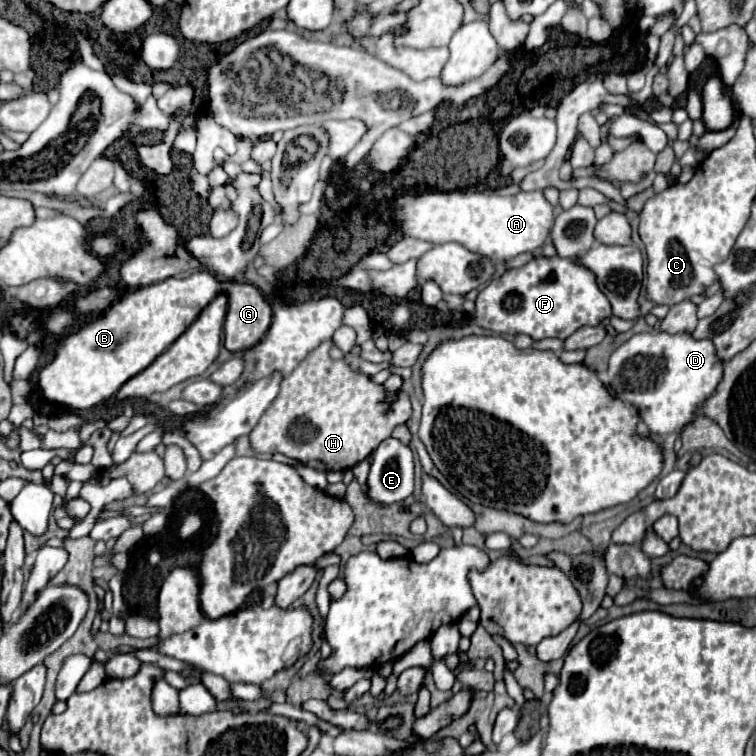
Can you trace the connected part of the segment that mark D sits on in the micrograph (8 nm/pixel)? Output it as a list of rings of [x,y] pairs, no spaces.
[[[692,332],[636,334],[610,356],[608,382],[620,400],[640,410],[642,422],[652,434],[664,436],[680,432],[696,418],[698,408],[716,394],[724,364],[710,338],[698,340]]]

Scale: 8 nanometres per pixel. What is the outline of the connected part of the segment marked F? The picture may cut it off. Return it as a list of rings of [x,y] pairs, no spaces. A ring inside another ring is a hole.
[[[534,258],[520,268],[510,268],[500,278],[492,280],[476,298],[476,324],[498,334],[528,334],[534,340],[562,338],[580,330],[582,326],[598,326],[604,318],[610,318],[610,302],[598,290],[596,278],[590,270],[574,264],[570,258]]]

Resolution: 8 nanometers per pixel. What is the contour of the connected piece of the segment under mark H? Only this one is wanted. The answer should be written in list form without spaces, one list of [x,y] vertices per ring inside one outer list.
[[[332,340],[322,342],[316,350],[312,350],[304,358],[304,362],[300,362],[300,366],[292,374],[288,374],[282,380],[278,398],[264,412],[264,416],[260,418],[260,422],[256,424],[256,428],[250,434],[250,442],[256,452],[260,452],[260,454],[282,452],[290,458],[300,460],[302,464],[306,464],[310,468],[324,470],[324,472],[348,470],[354,464],[362,462],[364,458],[368,458],[370,452],[384,438],[388,438],[398,424],[408,422],[408,418],[412,416],[412,404],[410,404],[410,396],[404,390],[400,390],[400,394],[396,394],[398,398],[394,398],[390,402],[382,384],[376,384],[366,374],[352,370],[344,358],[334,360],[330,356],[330,350],[332,350]]]

